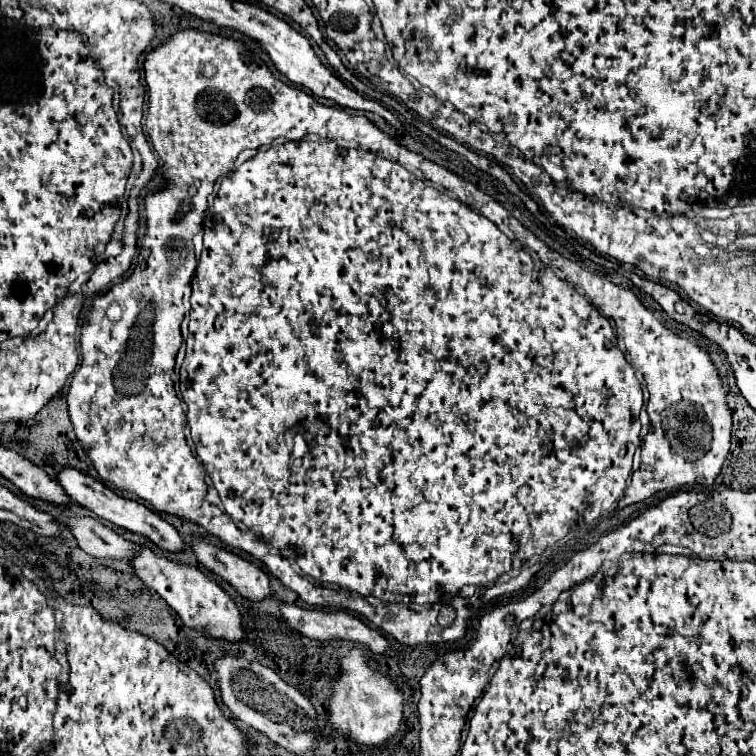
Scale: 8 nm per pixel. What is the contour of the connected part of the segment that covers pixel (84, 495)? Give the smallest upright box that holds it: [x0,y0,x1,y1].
[56,466,184,552]

